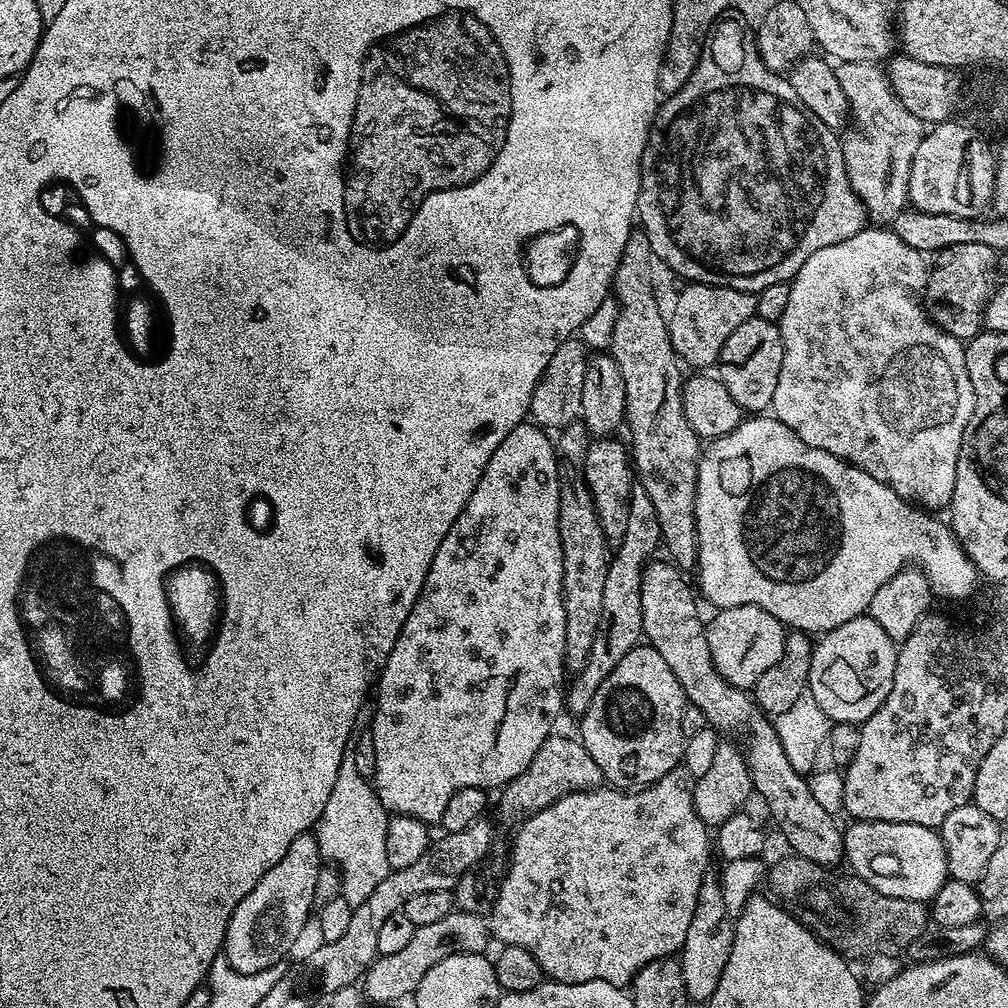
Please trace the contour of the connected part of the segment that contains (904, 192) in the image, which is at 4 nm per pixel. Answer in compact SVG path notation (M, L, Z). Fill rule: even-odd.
M840 62L835 65L836 77L846 94L851 119L856 120L864 136L853 140L840 140L844 155L846 178L854 194L864 204L867 219L876 226L891 225L894 218L903 212L908 204L908 178L910 162L922 142L926 125L900 101L900 97L888 85L888 77L880 72L875 63Z

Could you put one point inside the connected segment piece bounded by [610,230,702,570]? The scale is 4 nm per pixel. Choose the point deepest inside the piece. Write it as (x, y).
(665, 452)

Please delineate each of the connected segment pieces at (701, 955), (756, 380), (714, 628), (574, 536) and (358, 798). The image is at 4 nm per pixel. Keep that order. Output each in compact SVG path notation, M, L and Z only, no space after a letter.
M705 875L702 886L698 886L698 906L694 906L694 918L686 930L686 942L678 953L689 1001L706 1002L712 997L718 978L722 978L722 970L726 970L735 933L736 926L723 898L720 880L715 875Z
M752 316L730 338L726 338L726 346L722 346L718 361L718 378L730 390L730 398L738 402L738 406L748 414L760 414L771 409L774 398L774 386L778 386L778 374L782 370L782 334L780 325L775 320L763 320L760 316Z
M753 604L721 608L715 615L706 624L706 642L710 642L710 658L714 658L718 674L730 682L730 686L755 689L758 678L762 678L762 674L782 658L788 637L786 625L774 618L774 614L766 614L766 610Z
M582 422L565 425L554 440L559 480L558 538L562 542L562 586L566 610L564 667L572 674L586 667L590 646L594 646L594 634L598 632L598 622L602 616L602 589L606 586L610 559L610 541L598 522L592 495L585 485L586 450L591 441Z
M346 754L342 766L338 766L338 778L334 778L334 790L326 798L326 807L316 819L314 835L318 842L321 861L340 870L340 895L353 909L362 906L370 894L389 874L386 862L386 826L390 813L376 797L375 787L370 780L358 774L354 758Z

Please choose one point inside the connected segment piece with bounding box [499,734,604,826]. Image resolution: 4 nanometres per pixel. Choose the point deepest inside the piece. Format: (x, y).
(562, 765)

